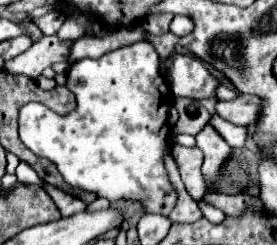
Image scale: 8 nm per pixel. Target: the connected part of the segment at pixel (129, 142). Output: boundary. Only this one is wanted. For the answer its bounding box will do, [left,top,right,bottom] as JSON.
[19,40,177,216]

